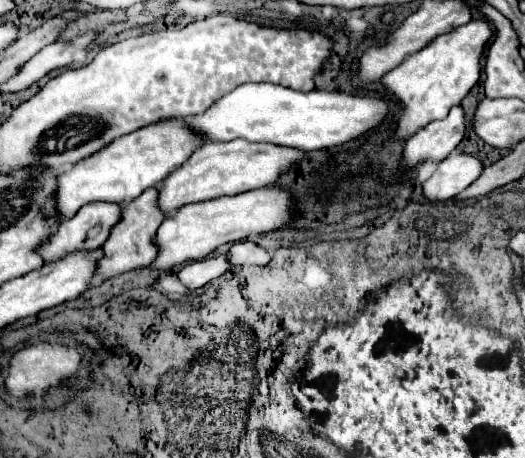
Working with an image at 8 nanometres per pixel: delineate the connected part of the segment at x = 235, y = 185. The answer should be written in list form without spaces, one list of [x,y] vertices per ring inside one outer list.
[[[230,140],[230,142],[206,142],[198,146],[192,156],[174,172],[164,178],[158,190],[158,208],[166,214],[190,204],[190,202],[204,202],[220,196],[234,196],[248,190],[264,188],[276,178],[294,166],[304,156],[302,150],[294,148],[280,148],[274,144],[252,144],[248,140]]]

